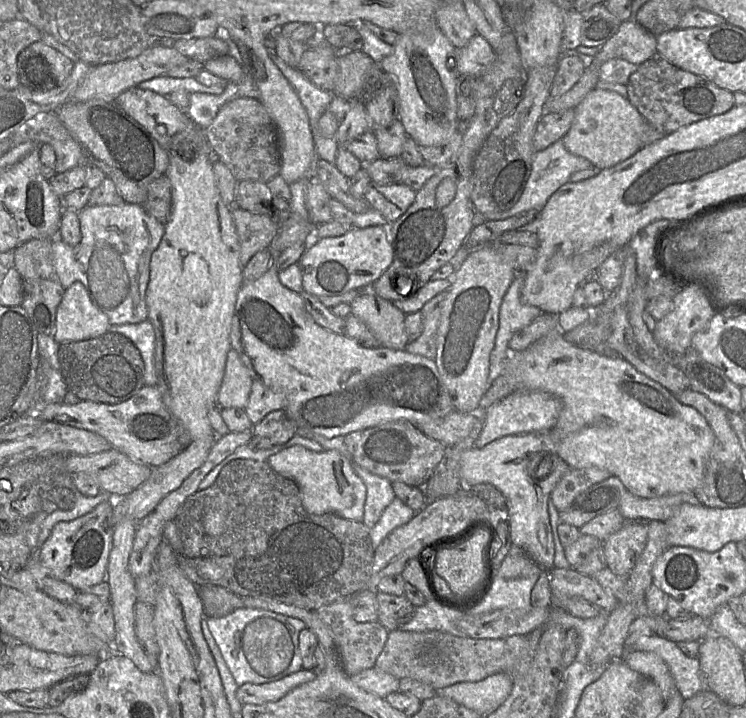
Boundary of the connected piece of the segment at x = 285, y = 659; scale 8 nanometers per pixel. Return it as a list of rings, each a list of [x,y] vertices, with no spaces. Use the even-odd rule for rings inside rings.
[[[243,607],[223,617],[208,618],[206,622],[238,686],[269,683],[303,669],[299,634],[306,623],[298,618]]]

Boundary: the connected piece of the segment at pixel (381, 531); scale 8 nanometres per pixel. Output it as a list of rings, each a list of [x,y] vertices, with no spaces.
[[[396,496],[384,509],[377,523],[369,530],[373,547],[377,547],[395,528],[408,523],[415,513]]]

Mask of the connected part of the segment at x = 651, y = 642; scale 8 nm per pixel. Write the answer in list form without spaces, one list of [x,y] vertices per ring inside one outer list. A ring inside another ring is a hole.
[[[654,634],[641,637],[633,649],[658,654],[668,665],[676,687],[685,700],[698,692],[710,690],[701,673],[698,657],[686,656],[672,640]]]

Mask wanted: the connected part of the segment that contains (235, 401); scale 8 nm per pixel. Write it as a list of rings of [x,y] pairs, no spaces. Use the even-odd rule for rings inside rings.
[[[231,349],[228,352],[225,373],[218,392],[217,405],[223,409],[247,406],[253,378],[241,361],[238,353]]]

